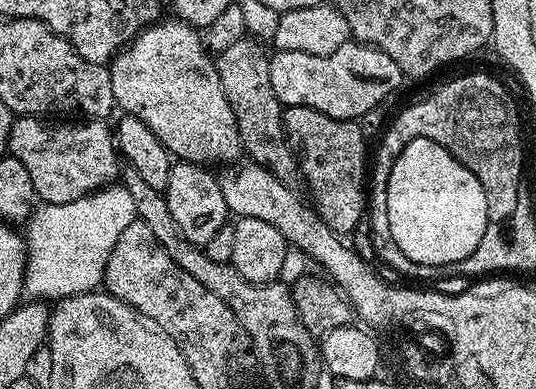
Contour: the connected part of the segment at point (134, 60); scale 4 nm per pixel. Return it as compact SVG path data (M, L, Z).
M166 18L143 27L110 60L114 102L125 114L140 117L175 160L233 164L243 158L244 152L232 105L228 105L220 85L217 62L195 28L183 19Z

